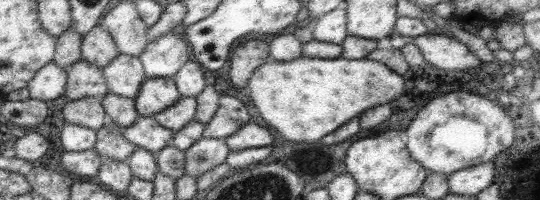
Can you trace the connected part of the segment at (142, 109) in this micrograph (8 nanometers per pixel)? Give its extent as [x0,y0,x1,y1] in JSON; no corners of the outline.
[134,77,180,116]

